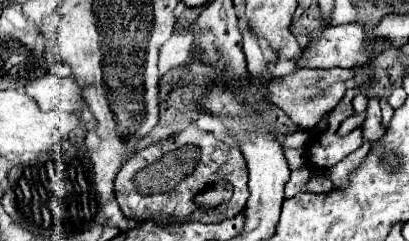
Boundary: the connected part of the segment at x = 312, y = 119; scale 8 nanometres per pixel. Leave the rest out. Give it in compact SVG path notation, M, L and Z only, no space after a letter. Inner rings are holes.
M363 66L359 70L345 70L345 68L333 68L333 70L319 70L319 68L297 68L293 74L285 78L275 78L269 82L269 92L271 92L271 102L277 104L285 114L303 130L313 128L321 116L331 112L339 100L343 98L347 88L357 88L363 86L365 82L371 80L373 68Z

